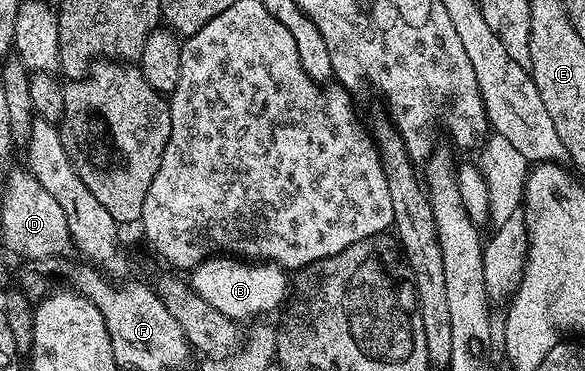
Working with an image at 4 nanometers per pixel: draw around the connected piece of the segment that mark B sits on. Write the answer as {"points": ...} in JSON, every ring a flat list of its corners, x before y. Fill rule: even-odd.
{"points":[[211,257,206,260,202,271,203,275,193,279,196,293,229,319,255,321,260,317,267,317,270,311,278,312,288,302,289,275,276,263,240,261,235,257]]}

